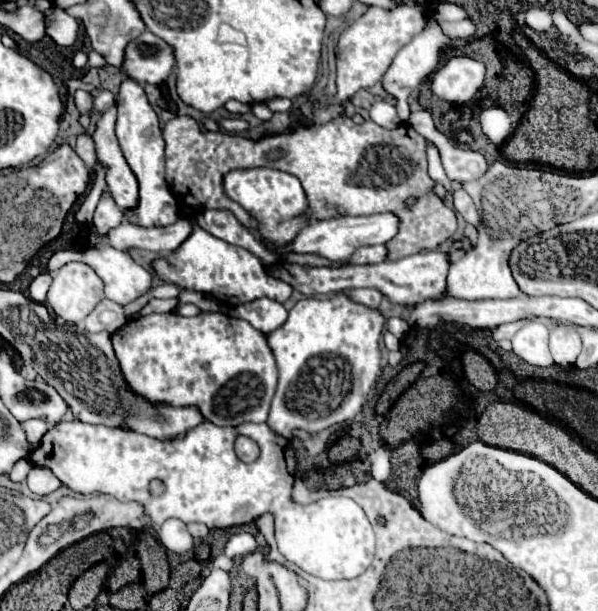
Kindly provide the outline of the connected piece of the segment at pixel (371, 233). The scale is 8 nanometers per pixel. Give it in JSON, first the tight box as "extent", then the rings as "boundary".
{"extent":[269,212,399,262],"boundary":[[[383,212],[383,214],[373,214],[373,216],[335,216],[329,220],[317,220],[311,222],[307,228],[303,228],[295,242],[289,244],[287,248],[269,248],[273,252],[289,252],[295,250],[299,254],[319,254],[331,262],[341,262],[341,260],[349,260],[351,254],[359,248],[359,246],[367,246],[367,244],[387,244],[391,238],[395,238],[395,234],[399,232],[399,218],[391,212]]]}

